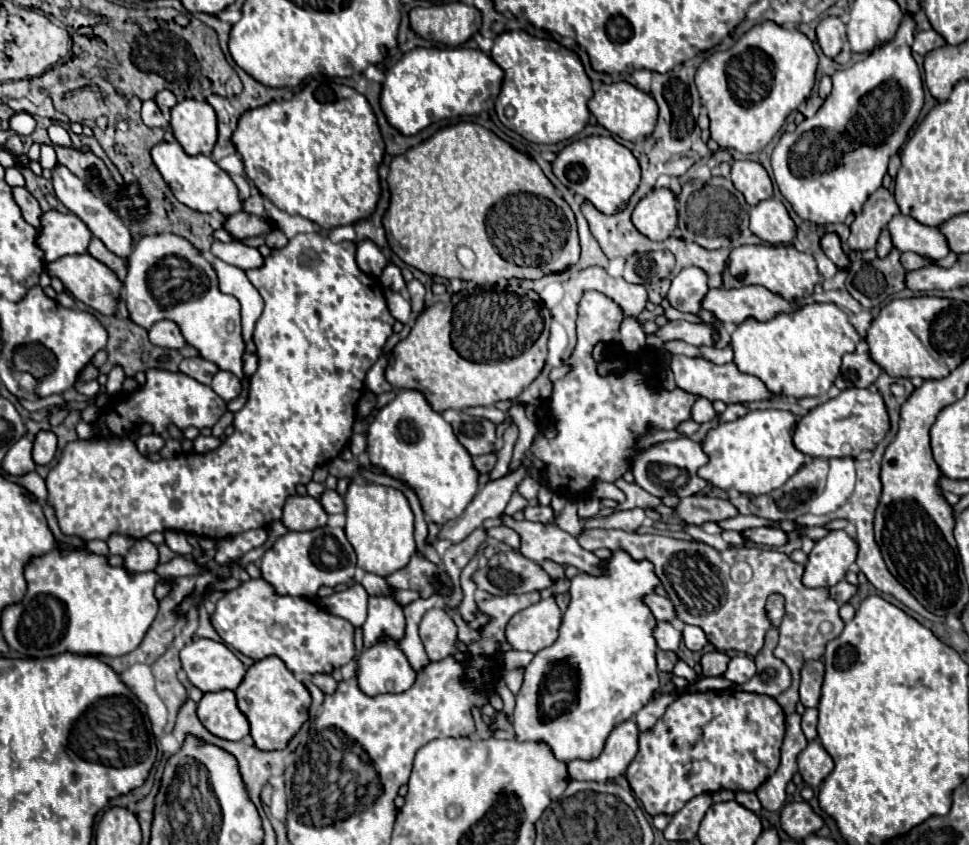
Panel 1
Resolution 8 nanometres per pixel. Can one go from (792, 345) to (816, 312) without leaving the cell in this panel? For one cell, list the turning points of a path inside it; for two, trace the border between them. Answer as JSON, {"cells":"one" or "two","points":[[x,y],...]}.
{"cells":"one","points":[[812,329]]}

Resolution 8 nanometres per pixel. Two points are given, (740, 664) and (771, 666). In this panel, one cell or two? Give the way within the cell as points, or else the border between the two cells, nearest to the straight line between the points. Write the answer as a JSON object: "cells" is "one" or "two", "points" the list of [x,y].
{"cells":"two","points":[[739,687],[741,685],[744,685],[747,681],[749,681],[749,679],[752,679],[753,675],[757,672],[754,658]]}

